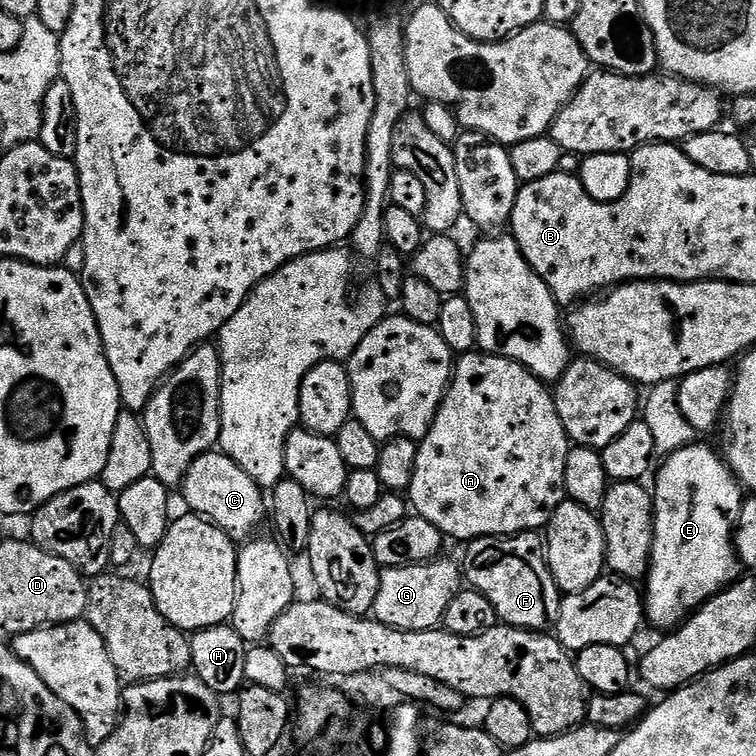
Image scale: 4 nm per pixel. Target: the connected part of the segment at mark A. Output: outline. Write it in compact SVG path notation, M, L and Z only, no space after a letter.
M483 350L465 352L455 361L452 370L452 381L448 384L448 393L436 412L430 430L419 441L416 450L416 469L406 493L407 503L415 515L426 518L426 522L438 526L438 530L449 541L464 540L471 542L483 536L517 536L520 532L535 532L547 529L552 520L554 510L566 499L564 483L566 482L566 458L570 441L562 426L562 418L558 418L556 401L549 385L539 380L532 372L528 372L516 360L507 360L505 356L490 356Z

